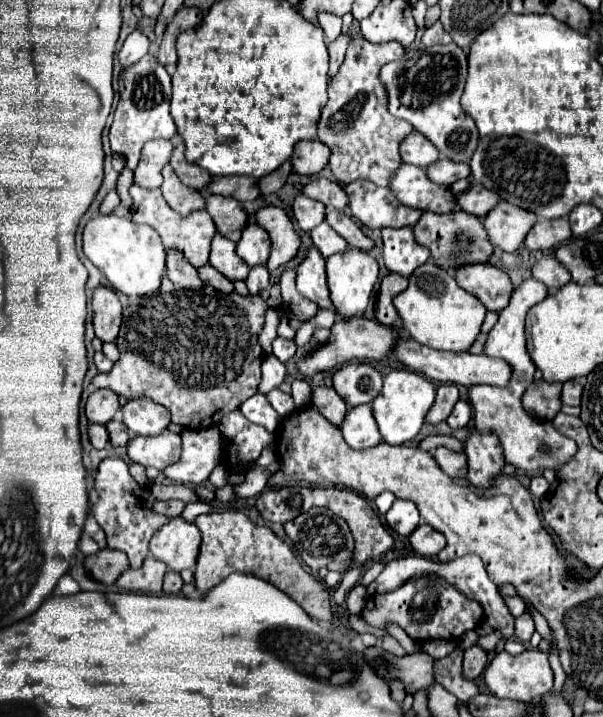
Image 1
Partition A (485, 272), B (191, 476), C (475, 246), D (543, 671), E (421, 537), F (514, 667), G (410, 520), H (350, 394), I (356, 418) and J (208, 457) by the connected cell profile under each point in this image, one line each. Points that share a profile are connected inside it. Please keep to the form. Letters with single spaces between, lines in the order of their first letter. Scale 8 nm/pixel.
A
B J
C
D F
E
G
H
I

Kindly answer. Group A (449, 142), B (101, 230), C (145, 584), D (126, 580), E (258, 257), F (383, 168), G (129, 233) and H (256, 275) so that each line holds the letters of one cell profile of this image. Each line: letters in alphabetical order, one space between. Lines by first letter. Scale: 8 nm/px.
A
B G
C D
E
F
H

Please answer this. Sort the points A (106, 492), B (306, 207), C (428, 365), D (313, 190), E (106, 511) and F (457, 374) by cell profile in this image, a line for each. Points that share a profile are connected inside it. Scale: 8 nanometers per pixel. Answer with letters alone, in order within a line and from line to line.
A E
B
C F
D

